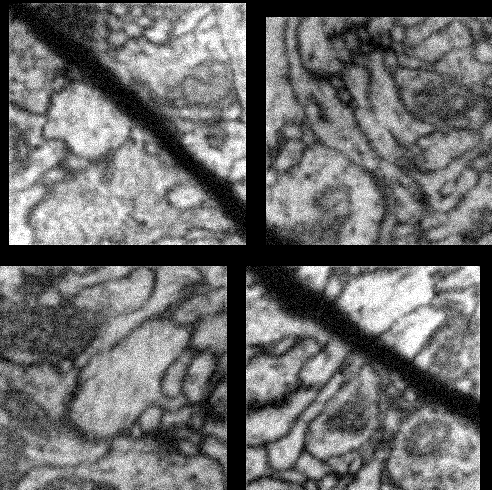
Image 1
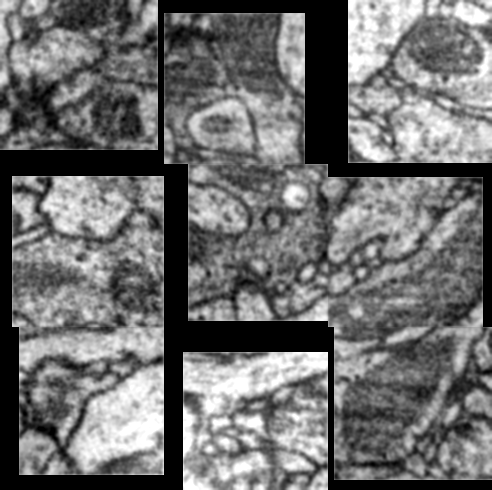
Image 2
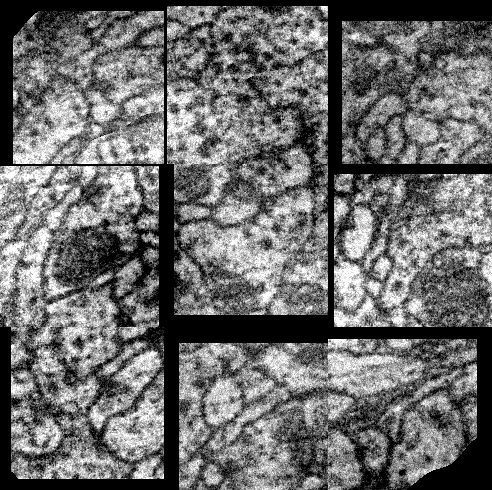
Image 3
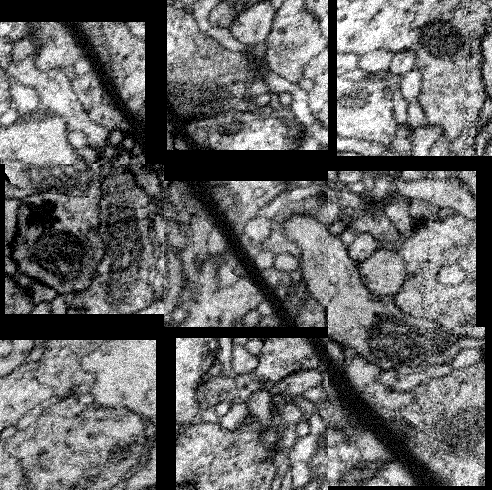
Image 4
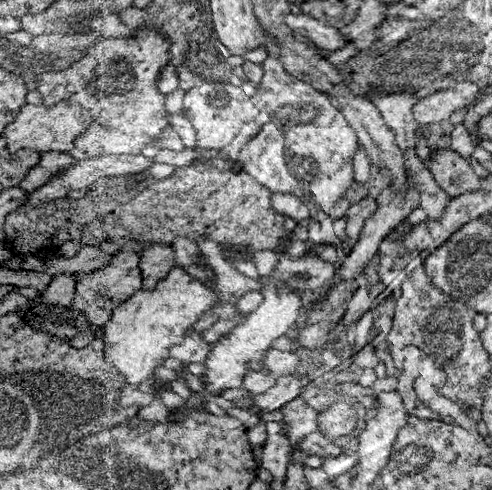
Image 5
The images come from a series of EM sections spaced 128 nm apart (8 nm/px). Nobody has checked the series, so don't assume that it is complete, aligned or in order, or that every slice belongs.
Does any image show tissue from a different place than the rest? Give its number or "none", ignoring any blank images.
3

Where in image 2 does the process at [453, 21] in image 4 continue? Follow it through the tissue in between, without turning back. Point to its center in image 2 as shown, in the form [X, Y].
[132, 119]

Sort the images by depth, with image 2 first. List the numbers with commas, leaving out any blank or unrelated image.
2, 1, 5, 4

